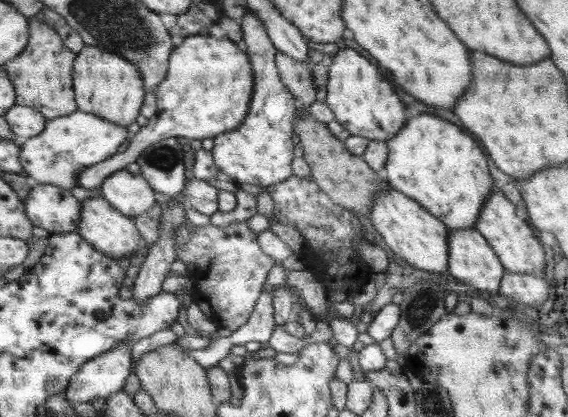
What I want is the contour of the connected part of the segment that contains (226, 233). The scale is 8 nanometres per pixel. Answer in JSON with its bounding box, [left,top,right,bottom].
[174,221,275,333]

